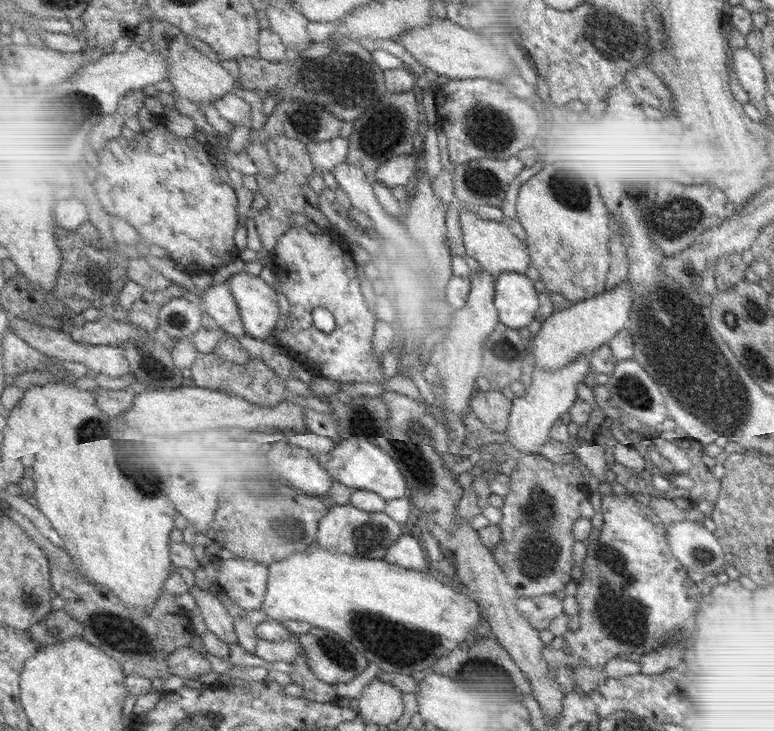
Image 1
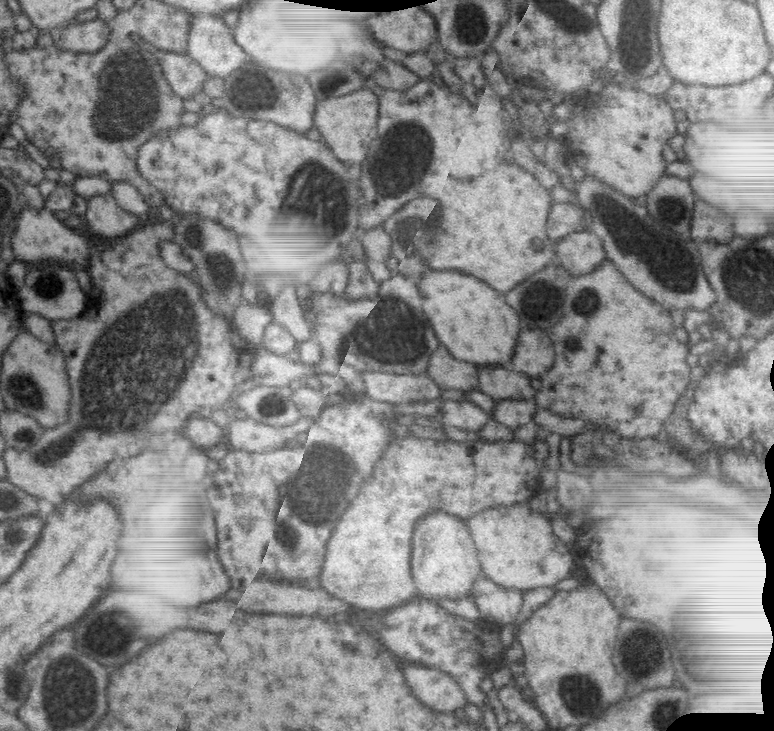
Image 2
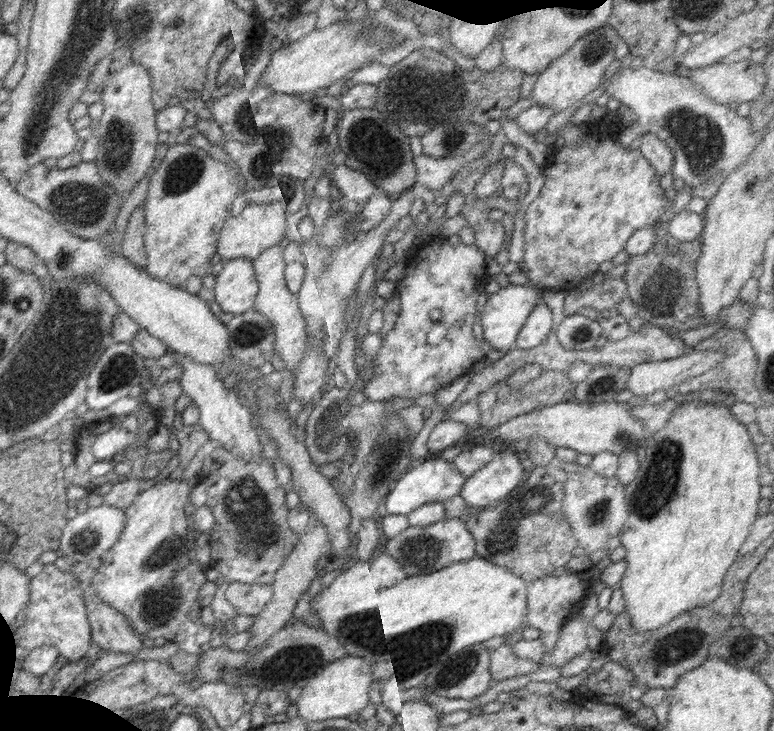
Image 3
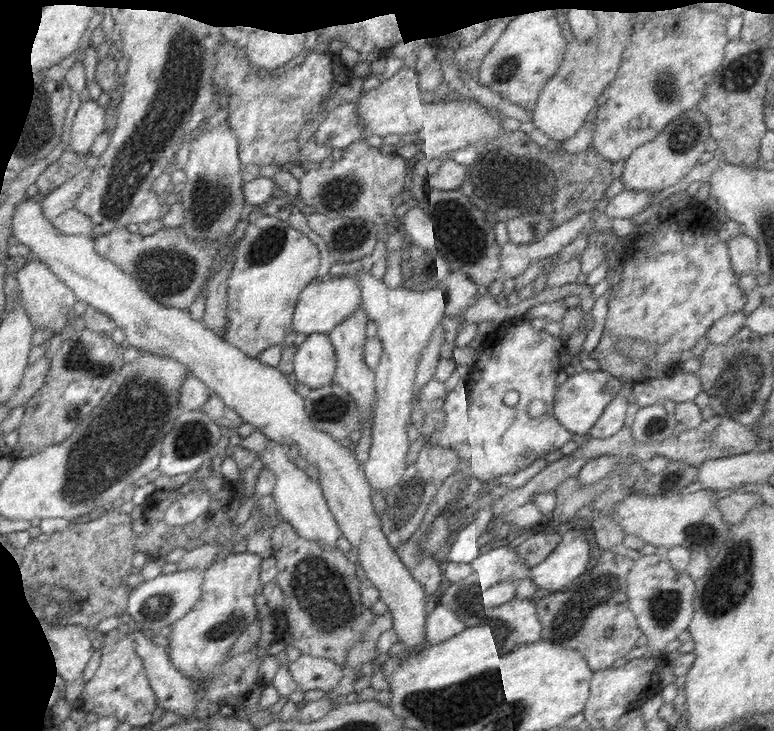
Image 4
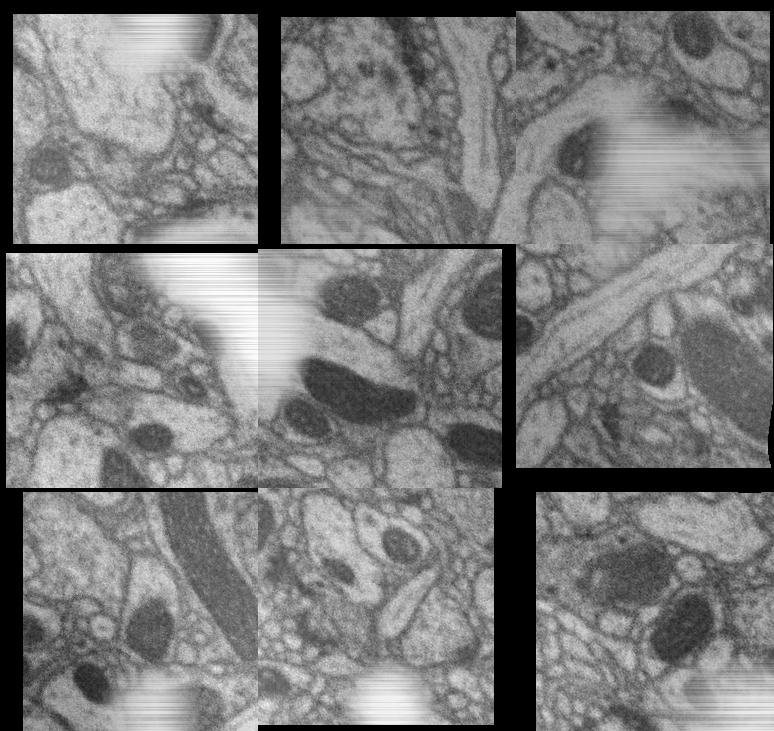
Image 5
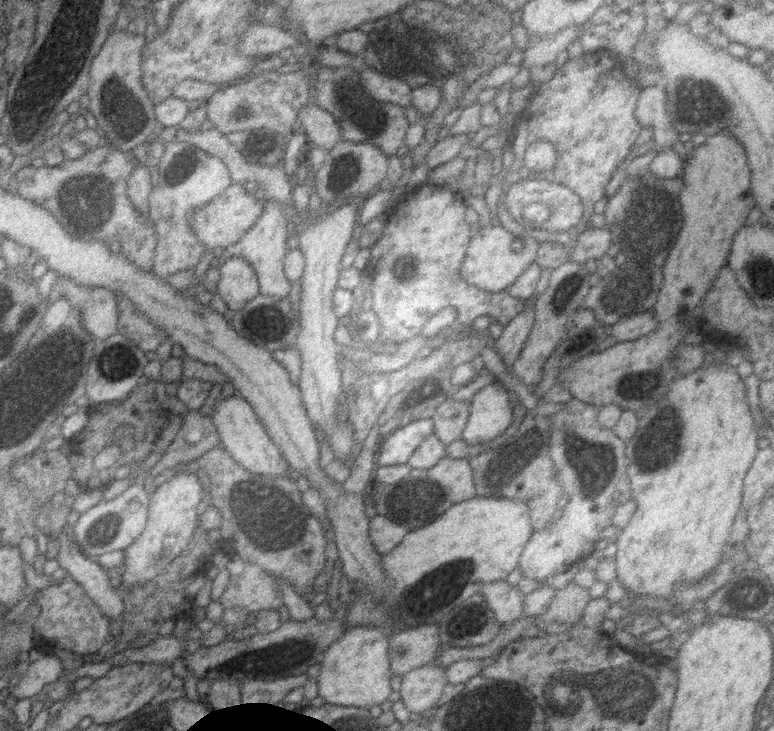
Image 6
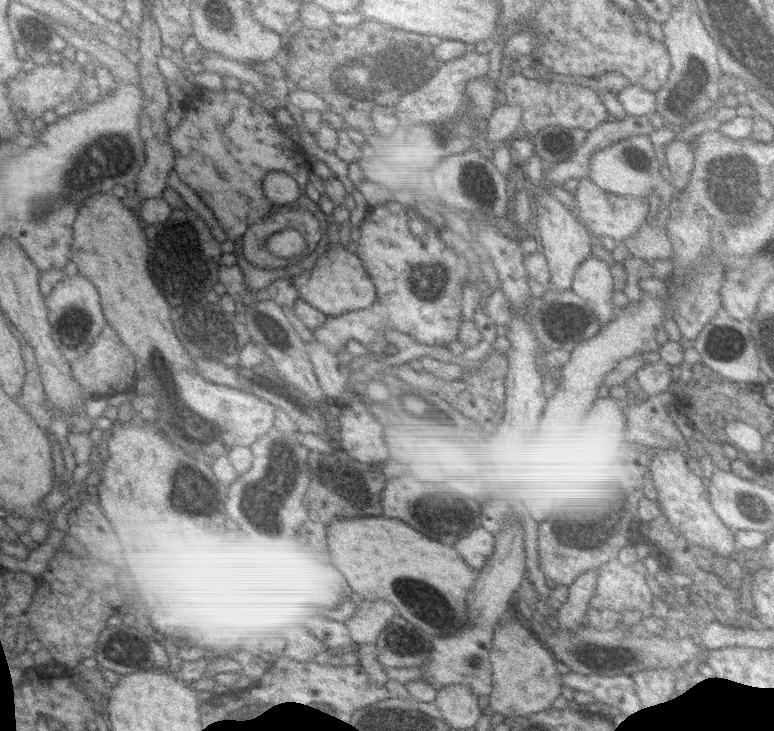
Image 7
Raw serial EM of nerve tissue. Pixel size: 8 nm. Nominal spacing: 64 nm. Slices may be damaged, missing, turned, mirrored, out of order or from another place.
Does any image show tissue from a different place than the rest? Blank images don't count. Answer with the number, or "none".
2

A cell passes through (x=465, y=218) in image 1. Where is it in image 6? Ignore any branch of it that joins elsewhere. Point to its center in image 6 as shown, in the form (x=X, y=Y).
(x=226, y=219)

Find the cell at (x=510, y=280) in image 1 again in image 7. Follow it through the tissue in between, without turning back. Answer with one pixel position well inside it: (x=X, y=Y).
(x=591, y=282)

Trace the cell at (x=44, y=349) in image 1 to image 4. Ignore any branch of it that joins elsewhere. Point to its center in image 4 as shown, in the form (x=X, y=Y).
(x=753, y=468)

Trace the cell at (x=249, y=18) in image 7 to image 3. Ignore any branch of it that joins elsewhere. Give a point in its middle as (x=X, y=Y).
(x=565, y=81)

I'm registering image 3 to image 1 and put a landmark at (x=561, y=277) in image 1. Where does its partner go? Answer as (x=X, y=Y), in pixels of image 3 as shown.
(x=191, y=261)

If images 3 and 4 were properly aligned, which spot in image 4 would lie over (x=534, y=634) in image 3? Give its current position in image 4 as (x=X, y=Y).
(x=599, y=722)

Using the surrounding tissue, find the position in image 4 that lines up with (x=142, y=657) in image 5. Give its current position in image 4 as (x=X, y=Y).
(x=218, y=219)

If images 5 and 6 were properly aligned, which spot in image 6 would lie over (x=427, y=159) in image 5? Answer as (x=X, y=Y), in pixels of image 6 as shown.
(x=370, y=354)

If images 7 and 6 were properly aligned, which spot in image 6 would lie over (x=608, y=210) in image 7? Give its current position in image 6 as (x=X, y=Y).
(x=214, y=216)

